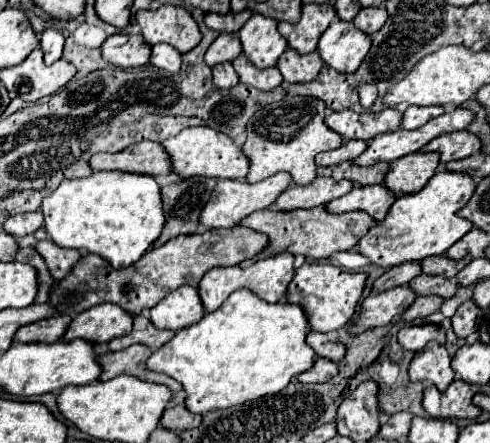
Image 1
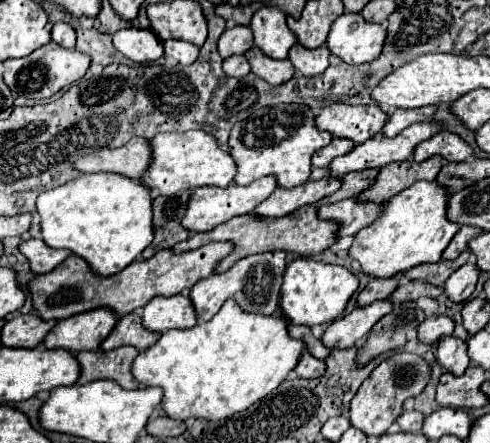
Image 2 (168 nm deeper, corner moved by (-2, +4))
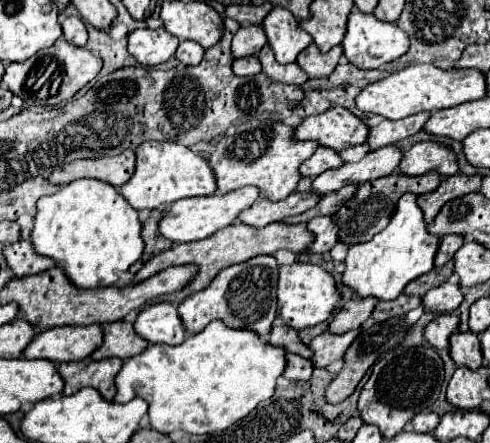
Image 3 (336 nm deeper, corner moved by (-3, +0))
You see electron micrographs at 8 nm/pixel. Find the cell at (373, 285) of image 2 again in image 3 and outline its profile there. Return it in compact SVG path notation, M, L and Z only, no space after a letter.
M353 297L351 301L347 301L343 305L343 309L329 323L329 331L331 333L345 333L345 331L357 329L371 317L375 303L377 303L375 297L365 297L363 301L359 301L359 297Z

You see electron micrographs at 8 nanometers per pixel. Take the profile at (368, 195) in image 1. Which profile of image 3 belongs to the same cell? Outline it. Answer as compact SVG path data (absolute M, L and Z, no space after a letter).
M315 217L307 223L307 229L315 233L315 243L311 245L309 253L325 253L339 243L339 227L335 225L333 217Z

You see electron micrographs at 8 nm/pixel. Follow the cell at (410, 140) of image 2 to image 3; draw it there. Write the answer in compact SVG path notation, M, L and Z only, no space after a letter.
M387 145L377 151L367 153L357 163L343 163L337 169L327 169L313 181L313 191L327 195L329 191L337 191L349 183L361 185L371 179L387 177L399 169L399 161L403 159L403 151L399 145Z

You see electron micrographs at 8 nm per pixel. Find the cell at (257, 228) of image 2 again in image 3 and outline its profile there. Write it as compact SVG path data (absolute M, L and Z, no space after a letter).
M235 221L231 223L227 229L215 233L213 237L207 237L203 241L191 241L191 243L183 243L183 245L173 245L169 251L165 253L159 253L155 255L151 261L145 263L145 267L135 275L135 281L143 281L171 265L187 265L187 263L195 263L199 267L199 277L195 277L195 281L191 281L183 291L179 293L173 293L169 297L161 297L159 301L171 301L171 303L179 303L183 301L189 293L195 293L195 291L201 291L205 289L213 279L215 275L229 267L229 265L235 265L235 263L243 263L243 261L249 261L251 257L255 255L273 255L275 251L279 249L289 249L293 251L295 255L301 255L305 253L315 241L315 235L307 229L305 223L299 223L299 225L287 225L287 223L271 223L263 229L255 229L251 225L243 225L241 221Z

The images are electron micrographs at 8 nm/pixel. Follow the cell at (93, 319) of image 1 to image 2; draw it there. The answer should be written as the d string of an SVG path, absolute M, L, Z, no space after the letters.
M94 309L90 313L80 313L78 317L58 321L44 337L42 345L46 349L66 349L70 353L96 351L114 325L116 317L110 309Z

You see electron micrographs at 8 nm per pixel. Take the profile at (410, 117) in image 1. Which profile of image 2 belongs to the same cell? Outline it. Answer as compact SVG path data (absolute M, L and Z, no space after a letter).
M426 105L422 109L396 109L386 125L382 127L382 133L384 137L396 137L400 131L404 131L408 125L412 123L420 123L420 121L430 121L432 115L436 113L436 105Z

